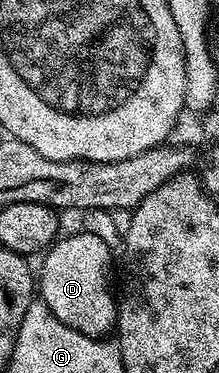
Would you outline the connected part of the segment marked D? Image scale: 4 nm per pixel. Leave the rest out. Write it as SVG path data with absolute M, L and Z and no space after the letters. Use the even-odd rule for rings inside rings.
M77 231L74 235L69 235L64 239L64 237L58 238L54 242L53 246L49 248L48 251L44 252L43 258L45 259L41 263L41 271L39 267L39 299L40 302L47 305L47 309L51 309L51 313L55 313L55 317L59 317L59 321L63 321L63 325L67 325L71 329L75 329L79 333L84 335L92 335L94 337L105 337L114 330L117 321L117 305L118 300L115 298L115 291L113 295L113 279L109 274L113 271L113 255L109 252L109 247L100 239L97 235L92 235L89 231Z

